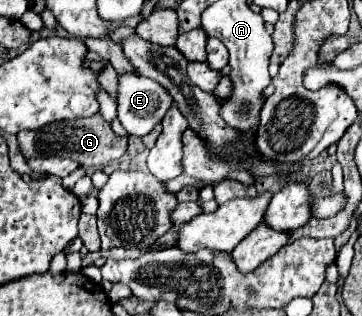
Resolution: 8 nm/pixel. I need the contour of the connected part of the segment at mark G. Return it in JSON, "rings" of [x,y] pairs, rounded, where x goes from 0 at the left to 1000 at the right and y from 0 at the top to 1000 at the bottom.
{"rings":[[[279,361],[251,367],[246,380],[174,380],[130,392],[108,411],[64,411],[47,424],[58,487],[80,500],[113,494],[180,494],[213,506],[224,525],[290,525],[312,506],[329,506],[351,475],[351,437],[323,430],[307,399],[279,373]]]}

